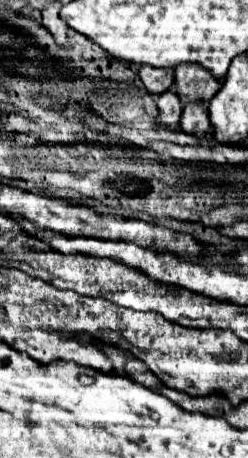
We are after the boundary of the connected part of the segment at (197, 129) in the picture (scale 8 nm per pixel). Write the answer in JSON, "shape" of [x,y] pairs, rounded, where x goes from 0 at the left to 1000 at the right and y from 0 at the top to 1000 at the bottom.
{"shape":[[[766,223],[766,231],[742,231],[726,258],[726,284],[742,293],[774,293],[815,306],[839,293],[839,275],[839,236],[823,223]]]}

